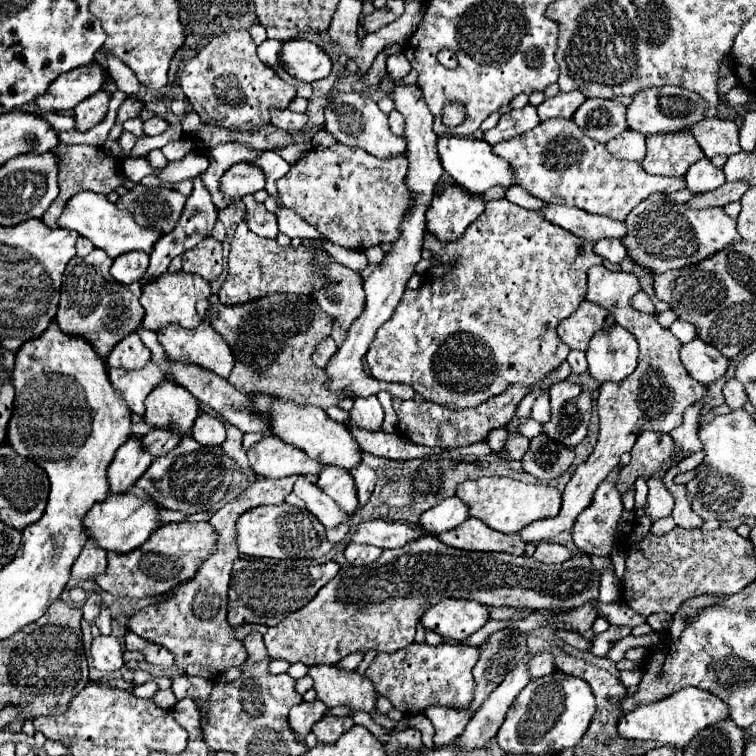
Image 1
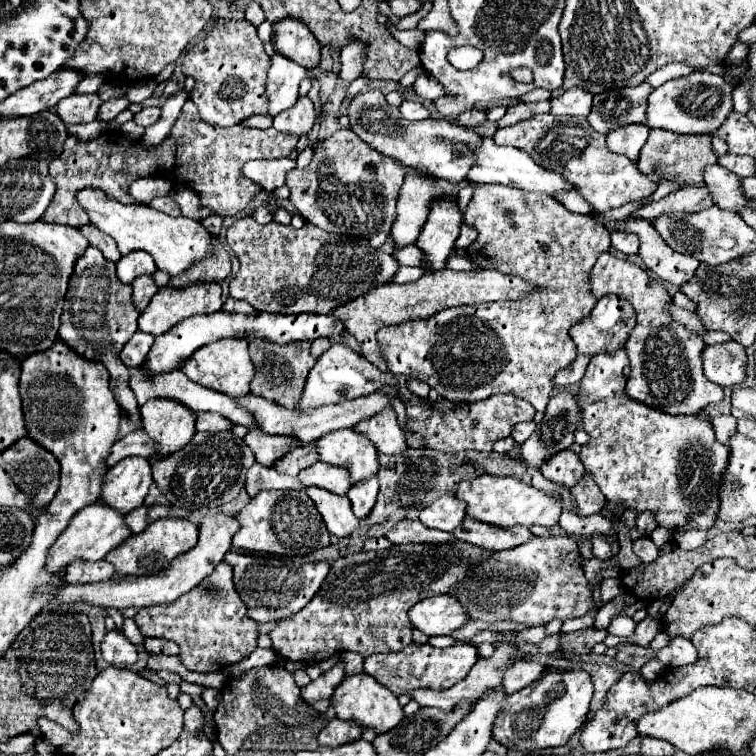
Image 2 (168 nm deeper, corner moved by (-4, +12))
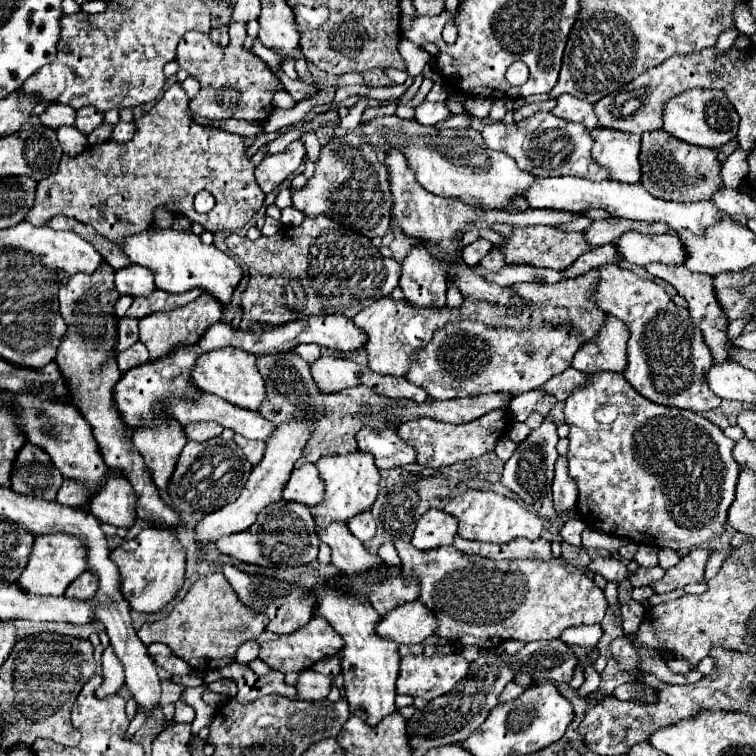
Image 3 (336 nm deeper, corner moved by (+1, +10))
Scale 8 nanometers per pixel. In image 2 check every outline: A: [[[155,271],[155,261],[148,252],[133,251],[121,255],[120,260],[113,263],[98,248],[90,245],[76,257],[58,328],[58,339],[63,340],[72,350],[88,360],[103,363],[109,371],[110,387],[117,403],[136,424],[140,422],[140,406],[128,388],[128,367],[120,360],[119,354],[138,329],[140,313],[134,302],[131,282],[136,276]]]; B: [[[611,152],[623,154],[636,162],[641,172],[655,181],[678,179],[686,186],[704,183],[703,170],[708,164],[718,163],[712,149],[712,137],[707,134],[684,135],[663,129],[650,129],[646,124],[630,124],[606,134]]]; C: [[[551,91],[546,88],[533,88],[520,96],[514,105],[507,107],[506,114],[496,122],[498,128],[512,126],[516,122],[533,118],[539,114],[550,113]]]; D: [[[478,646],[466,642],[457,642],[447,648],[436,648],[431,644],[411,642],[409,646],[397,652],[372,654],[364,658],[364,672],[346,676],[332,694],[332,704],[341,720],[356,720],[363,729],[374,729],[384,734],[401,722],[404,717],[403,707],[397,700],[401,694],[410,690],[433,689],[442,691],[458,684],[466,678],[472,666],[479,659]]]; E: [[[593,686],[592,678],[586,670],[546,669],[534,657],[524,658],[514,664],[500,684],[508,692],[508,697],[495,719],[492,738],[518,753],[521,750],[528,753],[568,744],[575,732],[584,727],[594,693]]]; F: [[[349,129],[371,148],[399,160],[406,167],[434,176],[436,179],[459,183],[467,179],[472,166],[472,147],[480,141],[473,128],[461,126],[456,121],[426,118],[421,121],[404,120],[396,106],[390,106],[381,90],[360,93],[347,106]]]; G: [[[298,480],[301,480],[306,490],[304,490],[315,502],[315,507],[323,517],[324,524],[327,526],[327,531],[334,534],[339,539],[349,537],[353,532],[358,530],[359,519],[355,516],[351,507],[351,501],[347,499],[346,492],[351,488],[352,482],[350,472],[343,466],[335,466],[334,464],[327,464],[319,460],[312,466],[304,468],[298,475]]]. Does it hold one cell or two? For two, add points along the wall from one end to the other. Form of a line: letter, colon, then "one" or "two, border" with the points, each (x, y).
A: two, border (116, 263), (116, 275), (129, 285)
B: two, border (650, 129), (642, 146), (636, 162)
C: two, border (519, 100), (534, 101), (549, 101)
D: two, border (364, 672), (369, 673), (397, 696)
E: two, border (546, 669), (531, 683), (508, 695)
F: one
G: two, border (306, 487), (308, 485), (325, 487), (329, 491), (345, 495)

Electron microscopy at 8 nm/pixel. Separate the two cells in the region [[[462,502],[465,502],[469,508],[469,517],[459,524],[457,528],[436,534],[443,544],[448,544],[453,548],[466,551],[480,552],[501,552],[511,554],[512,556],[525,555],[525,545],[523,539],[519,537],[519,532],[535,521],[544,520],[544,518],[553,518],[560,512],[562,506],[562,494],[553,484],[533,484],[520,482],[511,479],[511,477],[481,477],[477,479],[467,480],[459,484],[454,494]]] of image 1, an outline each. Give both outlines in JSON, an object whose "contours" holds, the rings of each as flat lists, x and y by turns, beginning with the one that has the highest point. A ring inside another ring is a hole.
{"contours":[[[498,475,467,480,459,484,454,495,467,504,469,517,481,520,496,532,509,535,519,533,535,521,557,516,562,506,562,494,553,484,526,484]],[[472,517,457,528,436,534,443,544,466,551,501,552,512,556,525,555,525,545,519,534,502,534]]]}

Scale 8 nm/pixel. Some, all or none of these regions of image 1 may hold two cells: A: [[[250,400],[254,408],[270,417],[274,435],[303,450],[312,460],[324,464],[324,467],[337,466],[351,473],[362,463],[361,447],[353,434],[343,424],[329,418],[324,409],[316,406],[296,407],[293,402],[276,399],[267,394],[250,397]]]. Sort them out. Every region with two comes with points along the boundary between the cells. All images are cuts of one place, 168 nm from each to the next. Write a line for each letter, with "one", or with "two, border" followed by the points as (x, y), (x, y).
A: one

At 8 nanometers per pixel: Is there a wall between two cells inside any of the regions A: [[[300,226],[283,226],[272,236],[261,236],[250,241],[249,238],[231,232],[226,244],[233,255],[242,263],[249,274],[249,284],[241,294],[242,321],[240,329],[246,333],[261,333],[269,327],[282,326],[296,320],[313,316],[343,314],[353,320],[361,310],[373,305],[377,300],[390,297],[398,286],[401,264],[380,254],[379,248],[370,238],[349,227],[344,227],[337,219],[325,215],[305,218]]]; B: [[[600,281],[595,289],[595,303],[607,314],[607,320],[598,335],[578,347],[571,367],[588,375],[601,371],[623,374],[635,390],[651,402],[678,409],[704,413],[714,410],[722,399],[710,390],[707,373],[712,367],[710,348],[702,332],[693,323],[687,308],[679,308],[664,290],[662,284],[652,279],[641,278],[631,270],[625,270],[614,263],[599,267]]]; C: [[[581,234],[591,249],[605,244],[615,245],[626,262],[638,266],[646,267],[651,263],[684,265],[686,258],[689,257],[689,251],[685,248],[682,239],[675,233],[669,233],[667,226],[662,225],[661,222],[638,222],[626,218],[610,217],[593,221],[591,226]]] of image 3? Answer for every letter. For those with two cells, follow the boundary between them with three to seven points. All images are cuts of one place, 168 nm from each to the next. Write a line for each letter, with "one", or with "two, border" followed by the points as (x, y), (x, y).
A: one
B: two, border (609, 315), (615, 316), (628, 330), (626, 342), (627, 364), (623, 373)
C: two, border (668, 233), (646, 234), (631, 230), (624, 233), (615, 244)

